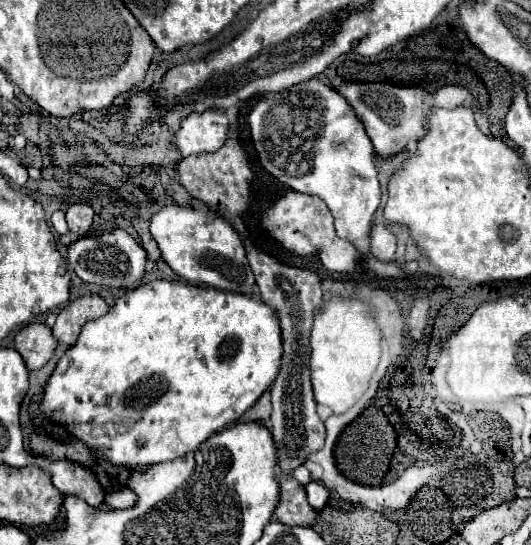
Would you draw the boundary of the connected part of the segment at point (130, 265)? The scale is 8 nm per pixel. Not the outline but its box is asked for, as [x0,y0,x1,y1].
[68,227,146,287]

